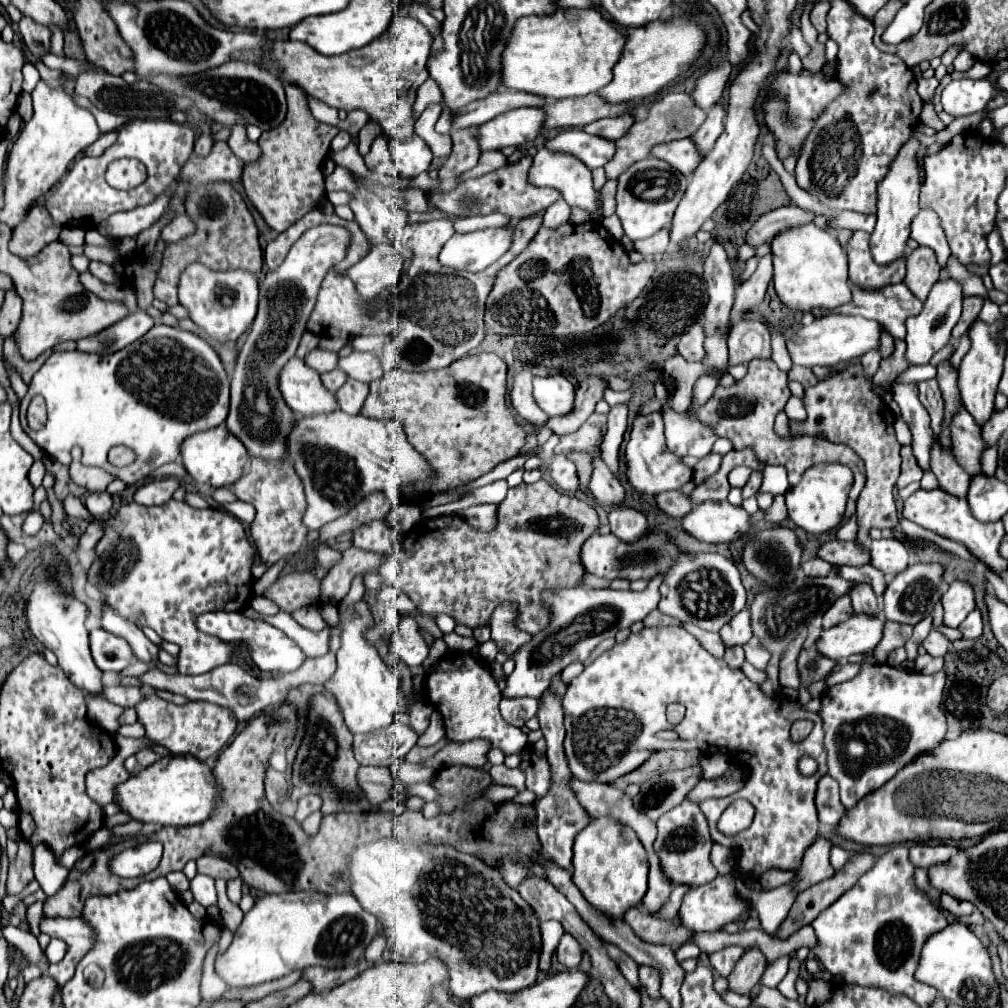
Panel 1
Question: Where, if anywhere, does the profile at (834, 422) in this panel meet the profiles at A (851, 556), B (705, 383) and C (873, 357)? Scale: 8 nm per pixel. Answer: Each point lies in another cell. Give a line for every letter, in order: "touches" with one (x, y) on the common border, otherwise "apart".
A: touches (861, 544)
B: apart
C: touches (862, 371)

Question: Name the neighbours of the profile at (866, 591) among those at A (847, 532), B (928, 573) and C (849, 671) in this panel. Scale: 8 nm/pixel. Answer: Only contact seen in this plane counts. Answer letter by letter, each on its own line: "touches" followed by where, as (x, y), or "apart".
A: apart
B: touches (880, 605)
C: apart

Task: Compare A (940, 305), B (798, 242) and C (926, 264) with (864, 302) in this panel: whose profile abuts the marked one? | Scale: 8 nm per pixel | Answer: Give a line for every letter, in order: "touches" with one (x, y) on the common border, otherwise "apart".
A: touches (908, 317)
B: touches (844, 303)
C: touches (911, 292)

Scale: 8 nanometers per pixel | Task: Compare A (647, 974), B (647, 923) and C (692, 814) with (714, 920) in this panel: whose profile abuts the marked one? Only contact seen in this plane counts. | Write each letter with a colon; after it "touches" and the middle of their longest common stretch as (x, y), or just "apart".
A: apart
B: touches (688, 927)
C: touches (705, 883)

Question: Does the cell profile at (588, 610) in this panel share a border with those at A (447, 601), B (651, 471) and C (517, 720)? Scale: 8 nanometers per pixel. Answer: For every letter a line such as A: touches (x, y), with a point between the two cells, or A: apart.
A: touches (548, 607)
B: apart
C: touches (519, 697)

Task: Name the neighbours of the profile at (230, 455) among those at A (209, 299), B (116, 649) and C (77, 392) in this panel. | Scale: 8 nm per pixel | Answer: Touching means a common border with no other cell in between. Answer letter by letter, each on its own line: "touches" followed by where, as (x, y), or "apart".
A: apart
B: apart
C: touches (194, 433)

